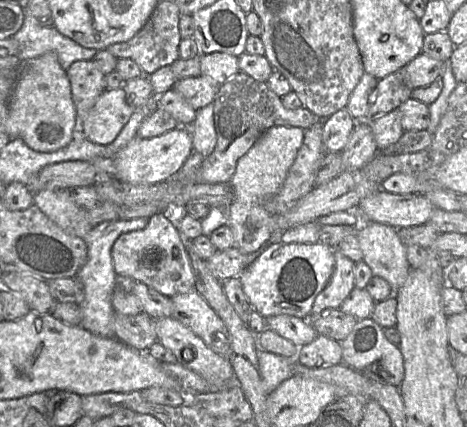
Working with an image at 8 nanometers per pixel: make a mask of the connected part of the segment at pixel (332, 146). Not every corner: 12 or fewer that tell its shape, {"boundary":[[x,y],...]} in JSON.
{"boundary":[[346,108],[323,120],[325,152],[341,152],[356,122]]}

